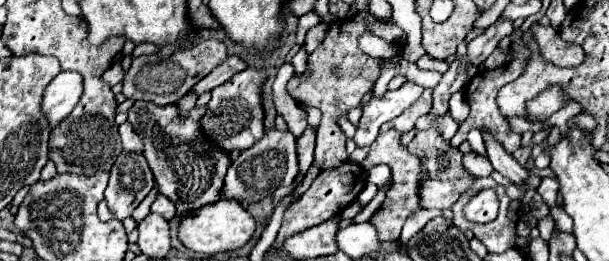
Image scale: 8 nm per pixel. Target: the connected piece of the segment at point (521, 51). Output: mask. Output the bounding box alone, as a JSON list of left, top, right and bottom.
[450,28,530,154]

